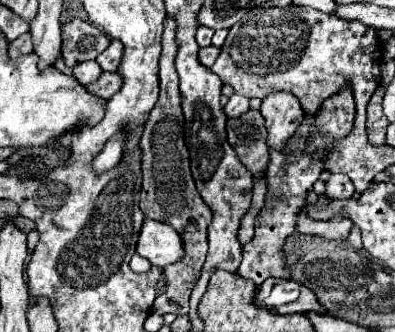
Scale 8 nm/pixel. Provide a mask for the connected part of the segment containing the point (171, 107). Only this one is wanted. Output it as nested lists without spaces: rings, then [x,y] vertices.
[[[166,18],[164,22],[164,36],[162,36],[162,56],[160,56],[160,98],[156,106],[150,112],[150,118],[144,126],[144,134],[140,138],[140,150],[142,150],[142,192],[140,192],[140,208],[146,218],[166,222],[170,224],[184,240],[184,256],[174,266],[166,266],[164,280],[166,288],[156,296],[153,311],[163,315],[166,313],[176,316],[188,316],[190,306],[188,298],[190,292],[200,276],[200,268],[206,258],[208,240],[206,240],[206,228],[212,222],[212,210],[204,204],[204,200],[198,196],[198,190],[194,186],[192,174],[190,174],[190,160],[188,150],[184,144],[184,116],[180,108],[180,90],[178,90],[178,74],[174,68],[176,58],[176,40],[174,40],[174,20]]]

